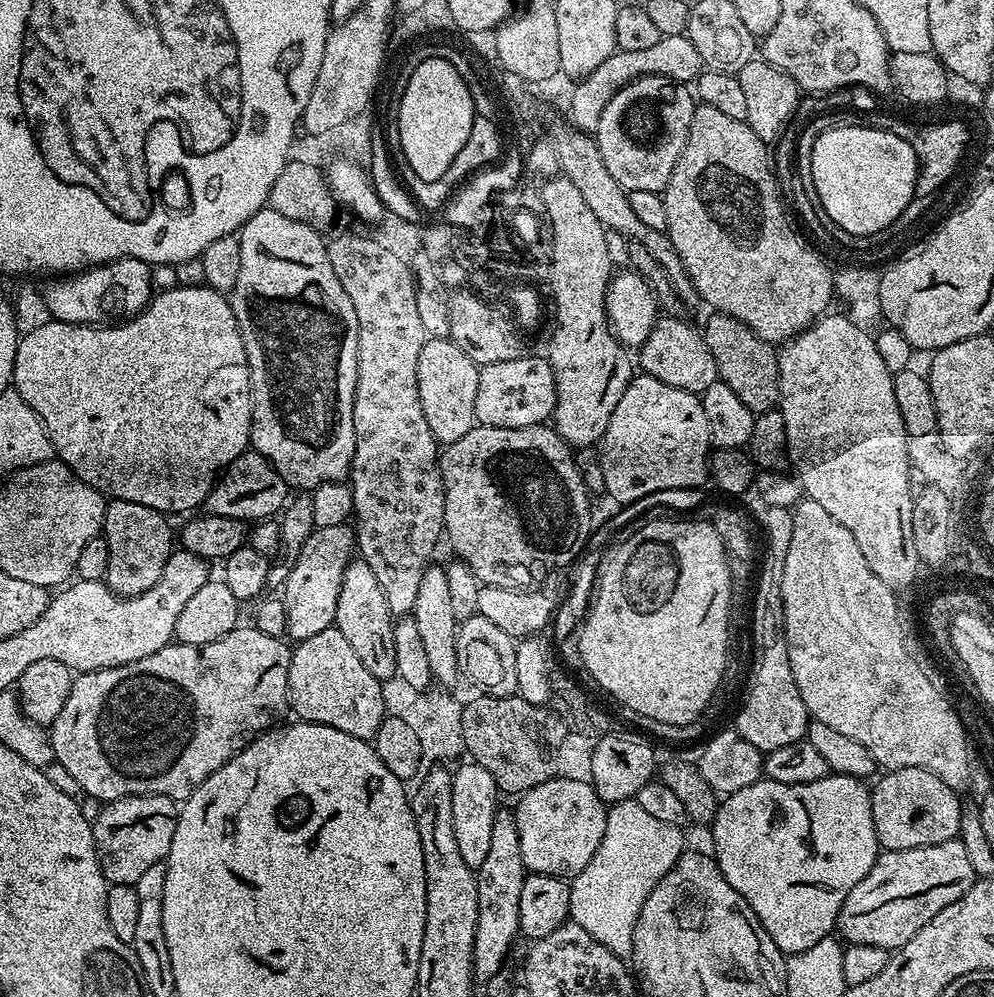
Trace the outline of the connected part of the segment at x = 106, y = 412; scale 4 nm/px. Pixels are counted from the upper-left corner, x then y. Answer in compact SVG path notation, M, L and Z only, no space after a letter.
M199 283L160 290L148 301L143 312L123 322L105 326L90 324L63 324L60 320L45 319L45 324L32 328L16 341L12 384L40 416L58 460L64 463L84 483L95 488L105 497L126 502L138 502L165 514L188 512L199 509L217 475L227 468L234 458L249 451L252 439L252 391L250 390L250 366L246 346L242 346L242 334L234 318L229 297Z

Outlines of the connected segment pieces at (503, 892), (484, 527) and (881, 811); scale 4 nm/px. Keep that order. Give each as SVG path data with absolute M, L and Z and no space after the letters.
M504 808L497 809L493 833L490 834L489 853L482 861L482 866L475 869L478 886L478 930L474 938L472 971L475 979L492 980L500 972L508 951L512 948L512 939L520 936L518 922L518 905L522 898L522 882L526 869L522 862L521 842L518 839L518 828L515 813Z
M547 423L521 428L485 428L474 426L458 442L447 445L438 460L440 481L444 484L444 532L446 540L452 543L455 555L470 566L470 570L479 578L481 585L502 586L503 588L531 589L535 580L543 578L547 572L555 568L564 568L568 563L575 561L585 551L593 531L592 504L588 487L580 473L580 465L573 449L556 433L555 427Z
M893 768L883 773L884 777L871 789L874 830L881 849L914 850L918 846L934 846L938 842L955 840L960 835L961 797L942 778L925 768Z

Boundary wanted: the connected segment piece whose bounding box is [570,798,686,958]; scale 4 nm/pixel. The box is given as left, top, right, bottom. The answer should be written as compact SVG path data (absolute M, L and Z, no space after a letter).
M635 798L623 800L608 808L606 818L606 834L602 834L602 842L598 842L598 850L594 850L594 858L586 862L581 872L571 877L570 883L570 920L571 923L582 926L590 938L598 938L606 950L621 958L631 957L632 935L638 922L638 914L642 914L642 902L650 898L650 890L658 886L658 882L678 862L678 858L686 850L681 825L661 822L642 810Z

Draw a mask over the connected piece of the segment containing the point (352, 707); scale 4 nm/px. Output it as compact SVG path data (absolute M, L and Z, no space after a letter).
M335 626L322 630L322 634L314 634L314 638L299 641L292 648L288 695L291 711L296 711L301 721L334 726L334 730L342 730L342 734L354 734L354 738L371 741L386 715L384 688L385 685L374 678L366 666L362 666L362 658L358 658L358 654L354 654L354 646L346 642L346 634L339 632Z

